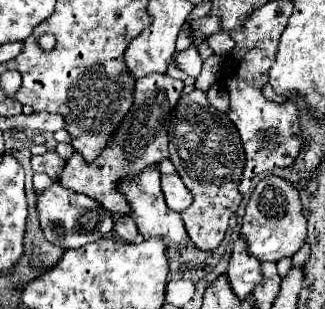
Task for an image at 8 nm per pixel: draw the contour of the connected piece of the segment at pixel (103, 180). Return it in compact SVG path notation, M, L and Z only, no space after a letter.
M150 75L138 79L134 85L132 111L128 111L128 117L124 117L120 129L112 133L108 149L104 149L104 153L100 153L100 157L90 163L86 163L84 157L74 151L72 157L66 159L64 171L58 179L60 185L76 193L86 193L112 217L132 217L132 207L128 205L128 201L124 201L116 185L120 185L124 177L136 177L140 169L146 169L148 165L158 165L168 159L168 123L172 109L176 107L178 97L182 95L182 89L184 83L170 75Z

